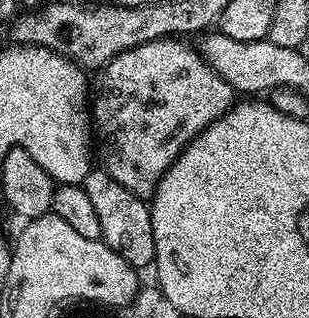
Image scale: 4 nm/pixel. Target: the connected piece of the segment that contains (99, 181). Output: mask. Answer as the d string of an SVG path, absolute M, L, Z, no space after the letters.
M102 168L91 169L84 189L88 192L88 200L92 200L92 208L96 208L96 217L100 220L101 241L111 246L129 266L149 267L154 261L154 237L149 205L132 192L128 192L128 188L120 185Z

